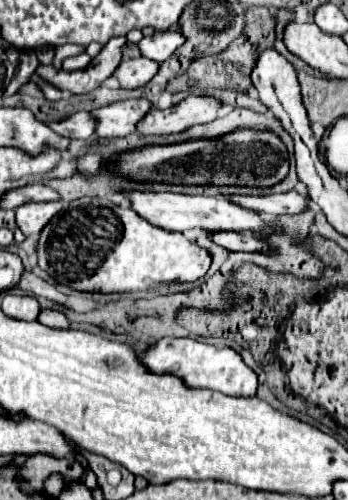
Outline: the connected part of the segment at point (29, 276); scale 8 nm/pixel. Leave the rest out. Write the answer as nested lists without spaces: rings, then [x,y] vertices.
[[[24,272],[22,280],[20,280],[20,290],[28,292],[32,296],[44,296],[44,298],[56,302],[56,304],[62,304],[62,306],[66,306],[66,302],[68,302],[68,294],[62,294],[52,284],[48,284],[46,280],[34,276],[32,272]]]

